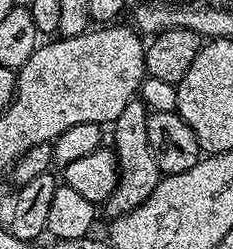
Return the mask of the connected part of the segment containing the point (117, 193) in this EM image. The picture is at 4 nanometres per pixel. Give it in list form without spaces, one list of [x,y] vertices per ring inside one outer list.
[[[134,99],[123,107],[123,112],[119,114],[119,119],[111,122],[113,129],[113,142],[111,148],[117,158],[117,185],[111,191],[108,201],[104,202],[103,209],[109,212],[110,218],[122,217],[124,213],[130,213],[135,207],[139,207],[155,191],[157,184],[161,182],[163,176],[159,163],[151,151],[151,143],[147,143],[147,119],[149,118],[149,109],[140,99]]]

